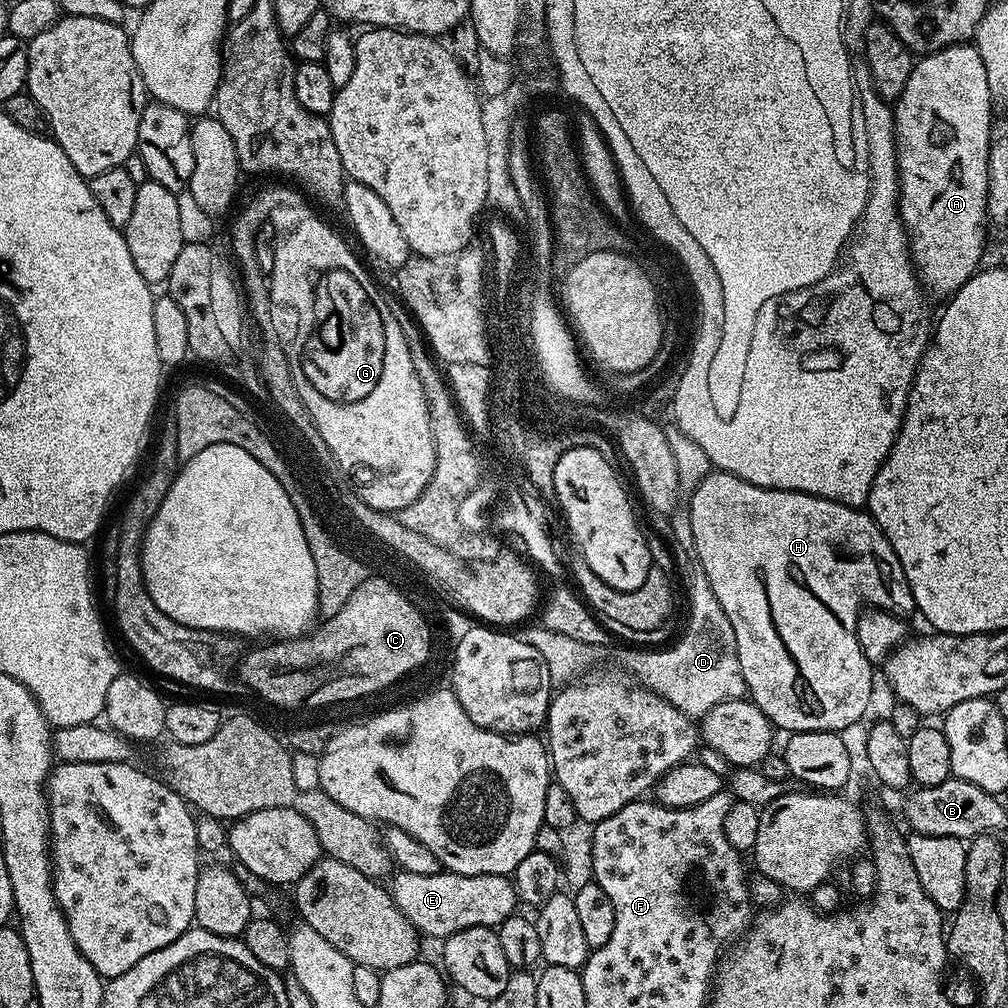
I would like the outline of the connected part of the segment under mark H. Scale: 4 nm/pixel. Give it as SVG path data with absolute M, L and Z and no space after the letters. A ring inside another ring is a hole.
M719 470L709 471L709 476L704 476L696 484L696 489L692 492L692 501L688 504L686 515L690 526L692 527L690 539L692 539L691 547L698 554L698 558L702 562L702 570L706 570L706 578L710 582L710 590L714 590L714 598L718 598L718 602L722 606L722 610L726 610L726 618L730 618L730 626L734 626L734 634L736 635L736 645L738 646L738 662L742 670L742 678L744 679L744 687L747 695L750 697L752 703L758 705L764 713L767 714L769 720L777 729L785 728L785 733L791 734L794 732L838 732L843 733L844 728L848 728L851 724L856 724L864 716L864 711L868 708L868 703L872 700L872 672L874 666L864 656L864 651L860 649L860 643L856 637L856 621L860 619L862 605L860 603L865 600L865 605L871 606L876 610L883 610L893 614L905 614L904 612L912 612L914 605L912 602L912 591L904 577L902 566L898 562L898 554L894 554L894 550L890 546L890 542L884 536L884 531L876 525L876 519L867 511L860 508L851 508L849 504L839 504L836 500L828 500L824 496L811 496L809 492L791 492L785 488L763 488L757 484L742 479L740 476L734 475L732 472L721 472Z

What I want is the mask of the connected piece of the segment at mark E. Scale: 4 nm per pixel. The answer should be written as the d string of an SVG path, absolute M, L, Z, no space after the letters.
M441 870L430 874L410 874L409 872L397 871L396 877L390 885L392 901L398 906L417 933L428 936L440 936L447 938L455 932L461 932L467 928L496 928L507 916L513 915L514 906L517 905L516 892L512 887L512 881L507 876L495 876L494 874L458 874Z

